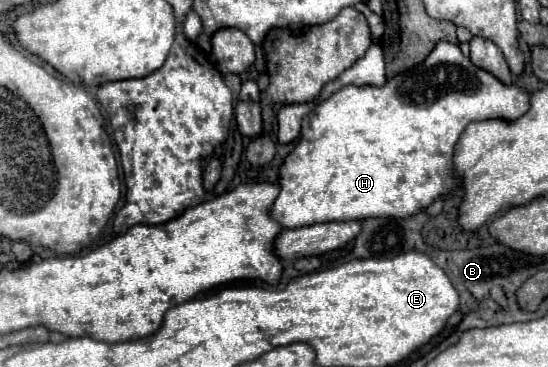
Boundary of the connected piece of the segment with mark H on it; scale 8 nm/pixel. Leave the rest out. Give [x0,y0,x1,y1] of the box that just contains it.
[270,42,528,228]

